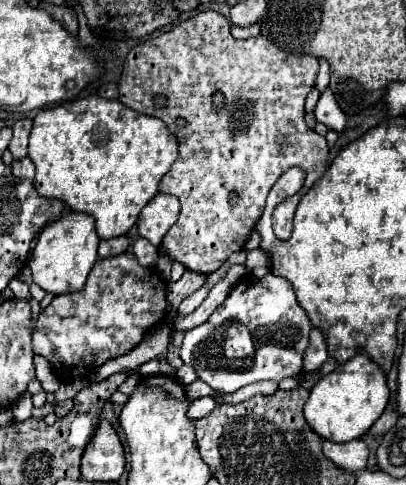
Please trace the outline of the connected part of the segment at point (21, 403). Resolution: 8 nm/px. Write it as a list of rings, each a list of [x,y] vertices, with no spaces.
[[[26,391],[24,397],[18,399],[18,403],[16,403],[14,409],[18,409],[18,421],[28,421],[28,419],[32,419],[32,409],[34,409],[34,405],[32,405],[32,395]]]

